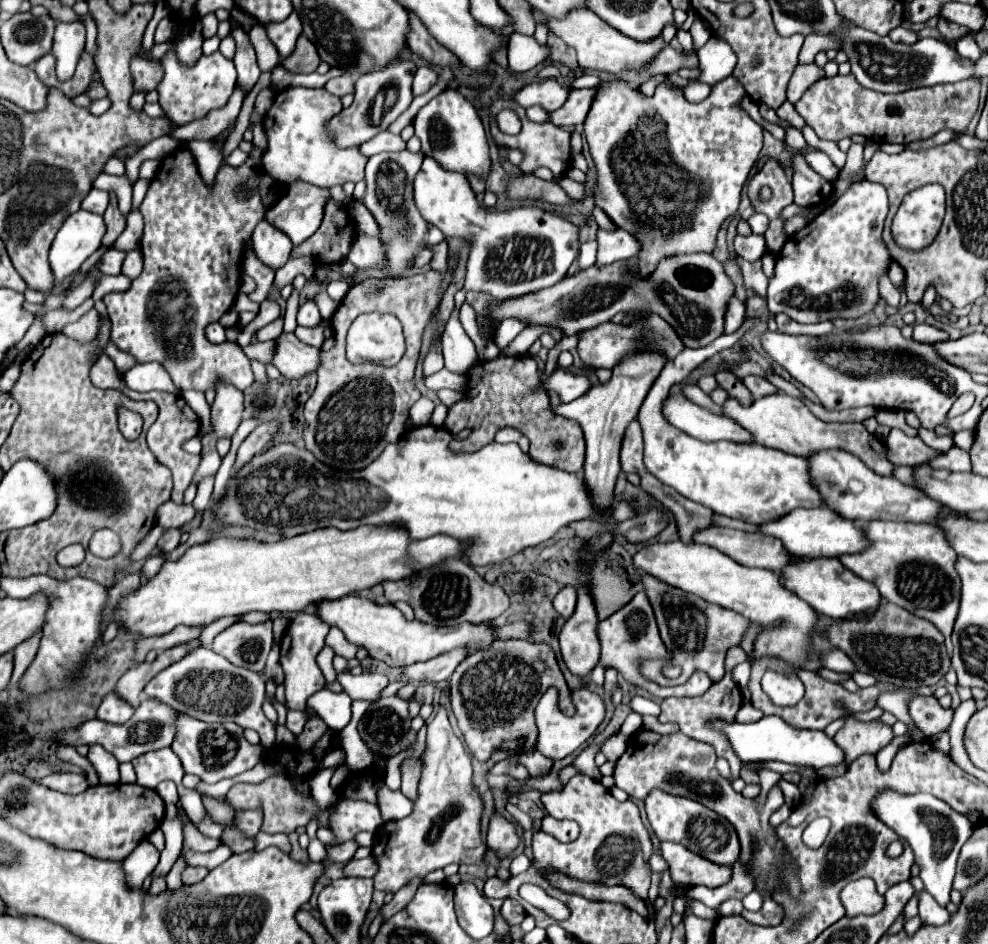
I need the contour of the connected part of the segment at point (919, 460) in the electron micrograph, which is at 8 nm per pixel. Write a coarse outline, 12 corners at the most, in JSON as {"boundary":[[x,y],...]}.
{"boundary":[[892,428],[886,456],[892,464],[916,466],[938,452],[922,438]]}

